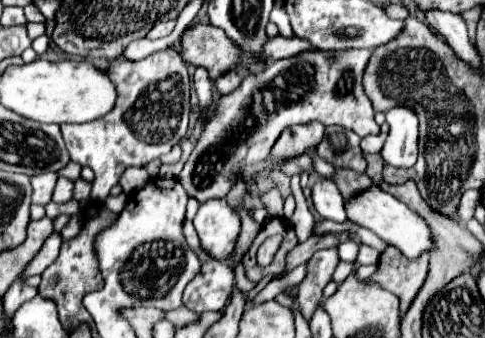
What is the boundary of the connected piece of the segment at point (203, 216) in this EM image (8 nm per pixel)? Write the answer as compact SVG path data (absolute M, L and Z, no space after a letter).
M227 199L205 201L199 207L193 225L199 233L203 249L215 259L225 259L235 249L241 233L241 217Z

